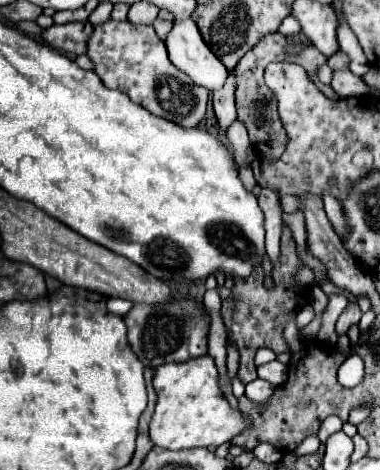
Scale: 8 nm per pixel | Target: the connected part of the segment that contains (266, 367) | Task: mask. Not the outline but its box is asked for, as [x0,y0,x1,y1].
[257,360,288,387]

